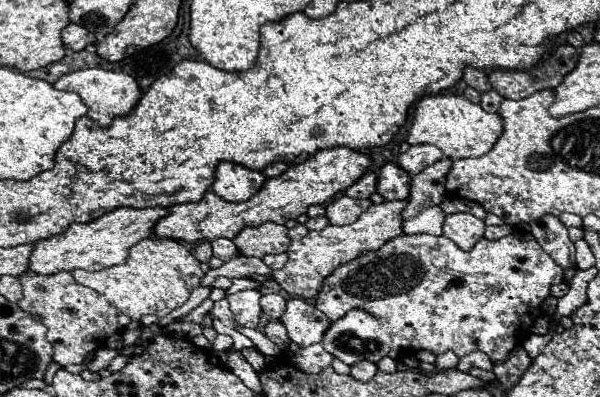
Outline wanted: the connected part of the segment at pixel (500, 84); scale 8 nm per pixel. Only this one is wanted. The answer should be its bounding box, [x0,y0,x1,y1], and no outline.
[488,45,578,99]

